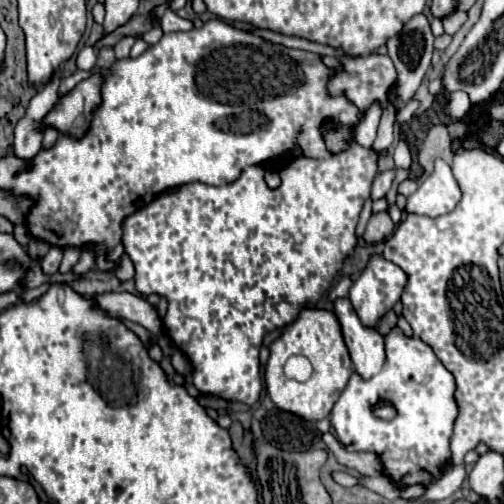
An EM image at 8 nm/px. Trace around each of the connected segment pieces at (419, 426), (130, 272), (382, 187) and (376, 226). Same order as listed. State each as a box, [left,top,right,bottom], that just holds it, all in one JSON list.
[[330,327,458,487],[116,255,134,281],[370,171,394,201],[364,211,396,243]]

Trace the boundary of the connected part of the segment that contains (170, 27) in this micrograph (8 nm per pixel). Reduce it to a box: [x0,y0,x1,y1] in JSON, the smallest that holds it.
[160,9,194,33]

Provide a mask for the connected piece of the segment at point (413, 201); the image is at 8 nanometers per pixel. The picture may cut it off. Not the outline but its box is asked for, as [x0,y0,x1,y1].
[406,159,460,217]

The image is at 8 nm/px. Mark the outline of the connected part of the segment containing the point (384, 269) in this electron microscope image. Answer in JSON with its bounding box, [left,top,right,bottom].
[348,255,408,325]

